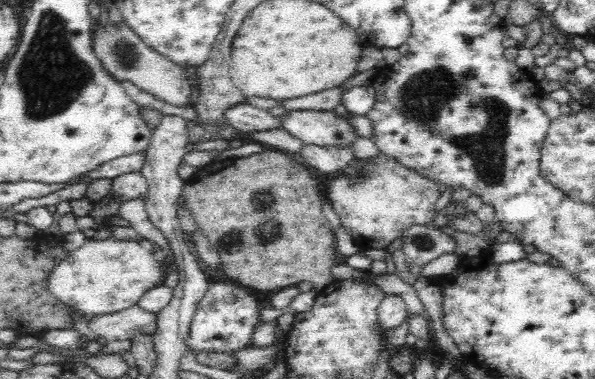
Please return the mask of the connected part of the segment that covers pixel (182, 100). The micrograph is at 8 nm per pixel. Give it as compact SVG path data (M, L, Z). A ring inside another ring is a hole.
M125 22L121 24L121 27L113 27L110 24L107 24L107 27L101 25L94 31L92 50L111 77L114 77L118 82L132 81L143 91L147 91L175 107L186 108L192 105L189 101L192 87L187 84L185 69L173 64L167 57L161 56L147 46L141 38L132 33Z

